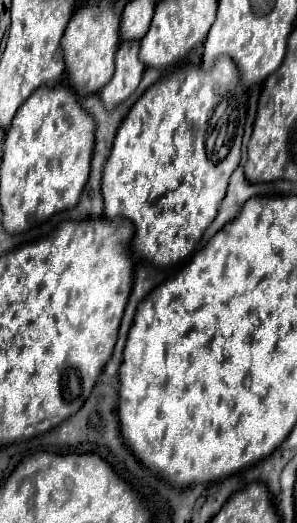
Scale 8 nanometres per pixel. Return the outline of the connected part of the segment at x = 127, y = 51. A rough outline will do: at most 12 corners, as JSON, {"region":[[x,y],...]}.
{"region":[[121,42],[115,76],[99,92],[107,110],[141,82],[139,42]]}

